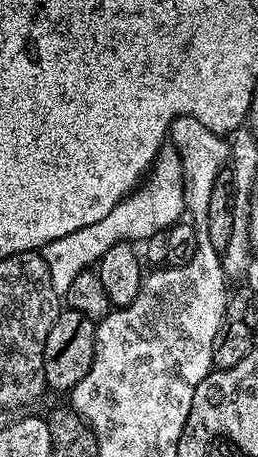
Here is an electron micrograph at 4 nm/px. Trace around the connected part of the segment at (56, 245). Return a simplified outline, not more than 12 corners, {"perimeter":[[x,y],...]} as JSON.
{"perimeter":[[163,147],[142,184],[104,219],[46,246],[52,291],[108,247],[183,220],[182,164]]}

